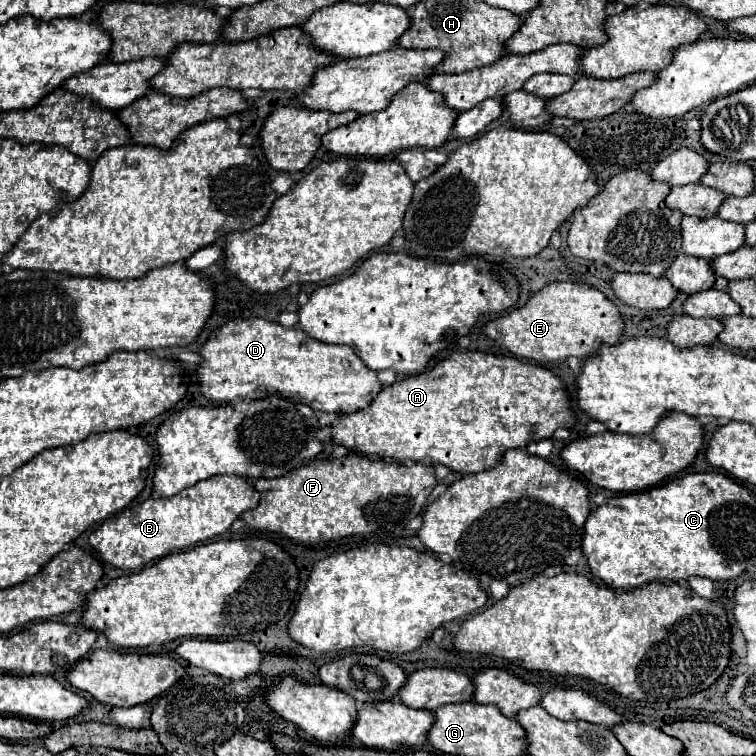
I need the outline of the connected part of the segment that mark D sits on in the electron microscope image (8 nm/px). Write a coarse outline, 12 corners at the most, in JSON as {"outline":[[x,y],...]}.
{"outline":[[262,318],[210,334],[214,402],[352,414],[382,390],[352,346]]}

